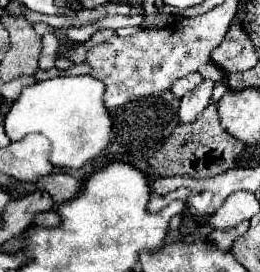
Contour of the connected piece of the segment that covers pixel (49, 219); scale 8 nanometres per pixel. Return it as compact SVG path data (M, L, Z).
M50 210L50 212L38 212L36 216L34 216L34 224L36 226L58 226L58 222L60 222L60 218L58 218L58 214L54 212L54 210Z

